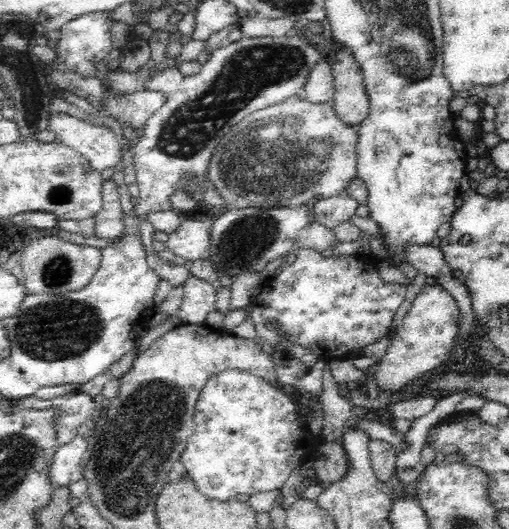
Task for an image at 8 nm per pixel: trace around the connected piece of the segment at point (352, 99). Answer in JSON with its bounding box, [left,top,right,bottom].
[330,47,369,129]

